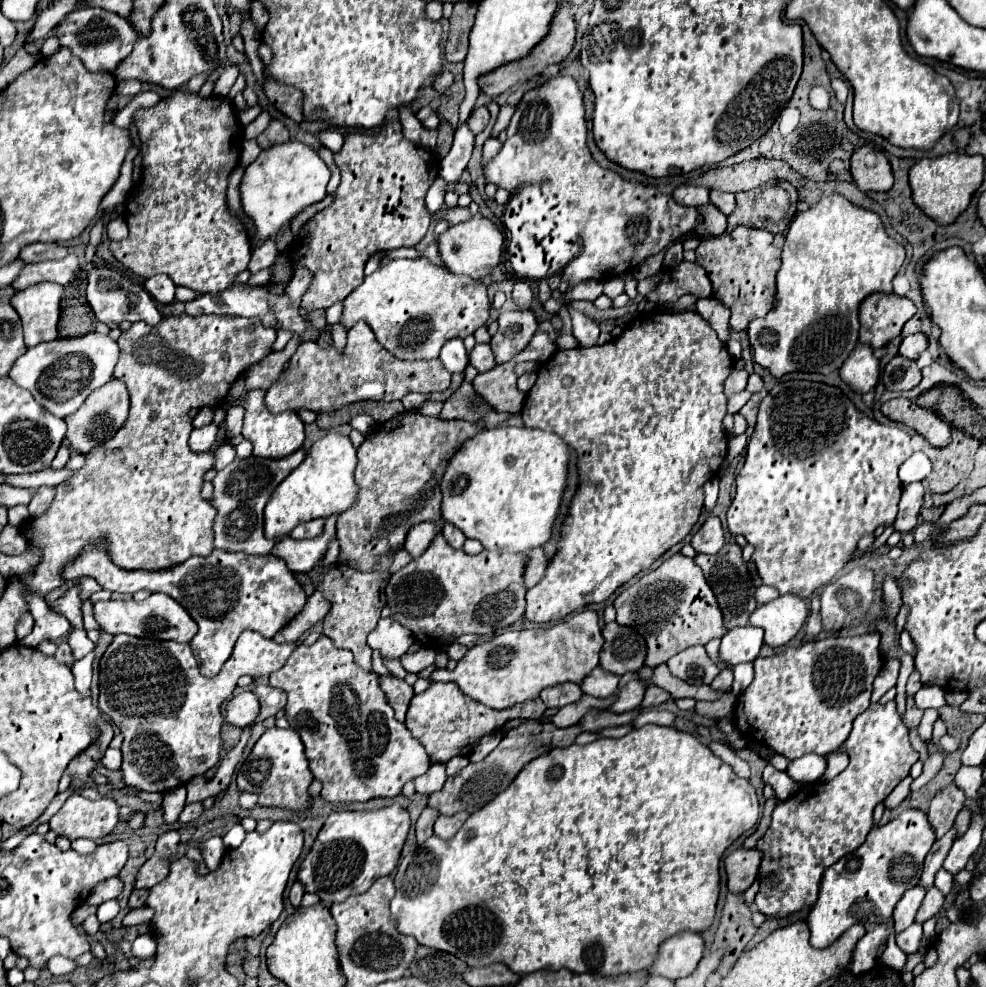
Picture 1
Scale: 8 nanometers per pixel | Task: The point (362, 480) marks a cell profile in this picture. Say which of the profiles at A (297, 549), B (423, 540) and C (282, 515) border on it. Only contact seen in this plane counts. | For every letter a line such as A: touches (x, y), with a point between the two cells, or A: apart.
A: touches (335, 524)
B: touches (413, 526)
C: touches (355, 483)

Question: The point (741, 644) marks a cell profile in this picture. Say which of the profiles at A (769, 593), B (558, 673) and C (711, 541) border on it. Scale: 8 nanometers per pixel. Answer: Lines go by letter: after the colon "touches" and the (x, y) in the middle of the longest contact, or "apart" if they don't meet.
A: apart
B: apart
C: apart

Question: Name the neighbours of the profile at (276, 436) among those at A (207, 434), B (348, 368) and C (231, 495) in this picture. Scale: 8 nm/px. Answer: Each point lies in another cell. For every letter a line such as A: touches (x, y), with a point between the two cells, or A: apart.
A: apart
B: touches (270, 411)
C: touches (276, 458)

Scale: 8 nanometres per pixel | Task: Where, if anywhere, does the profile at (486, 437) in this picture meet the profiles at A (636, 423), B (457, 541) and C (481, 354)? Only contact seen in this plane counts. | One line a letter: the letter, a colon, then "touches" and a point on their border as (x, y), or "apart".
A: touches (553, 433)
B: touches (458, 528)
C: apart

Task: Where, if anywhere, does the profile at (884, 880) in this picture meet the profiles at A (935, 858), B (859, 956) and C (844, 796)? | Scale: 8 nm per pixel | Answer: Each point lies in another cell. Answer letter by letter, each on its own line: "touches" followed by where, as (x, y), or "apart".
A: touches (924, 860)
B: touches (879, 923)
C: touches (835, 863)

